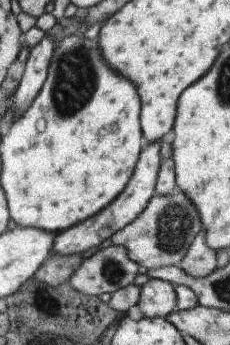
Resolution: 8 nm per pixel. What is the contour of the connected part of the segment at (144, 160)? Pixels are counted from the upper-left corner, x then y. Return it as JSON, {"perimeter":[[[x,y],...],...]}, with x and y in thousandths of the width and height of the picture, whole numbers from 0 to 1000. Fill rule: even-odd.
{"perimeter":[[[696,403],[626,414],[604,438],[604,461],[587,472],[587,496],[570,501],[543,548],[465,600],[448,600],[448,617],[413,617],[404,629],[378,629],[378,641],[343,641],[309,658],[248,672],[230,690],[226,733],[243,739],[348,739],[378,722],[430,716],[465,687],[483,687],[500,670],[535,664],[543,652],[570,646],[604,617],[630,606],[639,586],[657,577],[674,554],[678,507],[691,496],[700,455],[691,455]]]}

